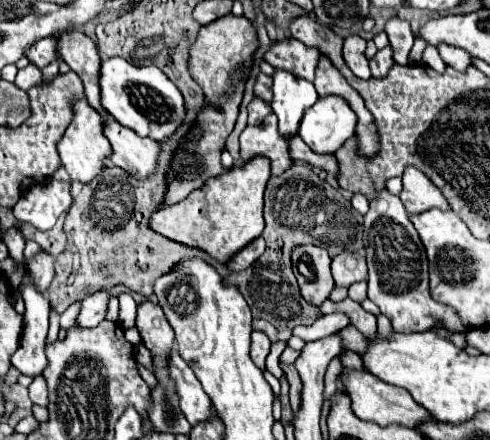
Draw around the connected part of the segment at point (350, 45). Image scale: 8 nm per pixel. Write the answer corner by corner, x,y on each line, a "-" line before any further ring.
351,35
345,39
343,43
343,59
347,63
347,67
359,77
359,79
371,79
371,71
369,71
369,61
365,57
365,39

